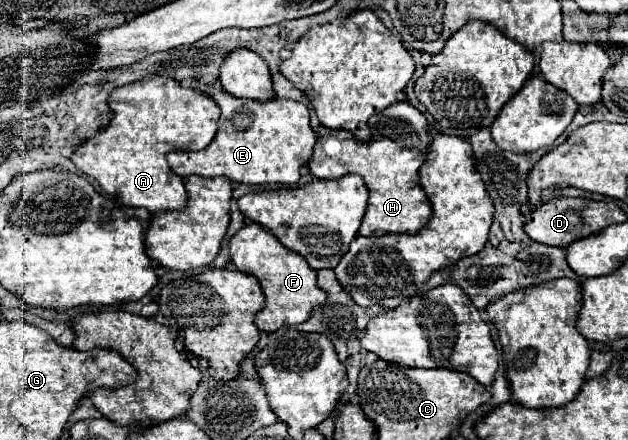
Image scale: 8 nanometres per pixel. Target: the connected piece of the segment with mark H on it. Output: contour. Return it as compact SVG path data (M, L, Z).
M396 102L370 118L372 140L360 144L350 132L332 132L320 136L310 160L310 172L322 180L338 180L344 174L358 174L370 190L366 216L360 224L362 236L384 236L392 232L416 234L432 218L432 208L418 182L418 170L426 160L434 132L426 116L410 102Z

